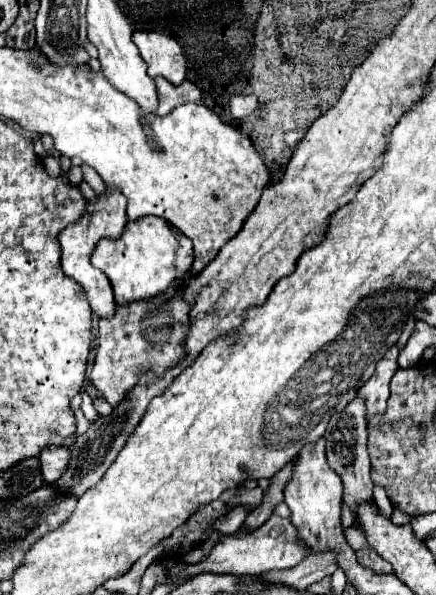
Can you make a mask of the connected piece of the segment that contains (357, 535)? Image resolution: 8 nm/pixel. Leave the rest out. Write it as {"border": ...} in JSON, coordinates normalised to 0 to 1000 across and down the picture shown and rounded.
{"border":[[[803,887],[803,891],[794,891],[794,904],[798,904],[803,918],[812,921],[812,928],[830,924],[830,918],[835,918],[835,921],[844,918],[844,911],[839,911],[839,901],[835,901],[835,897],[830,897],[821,887]]]}

